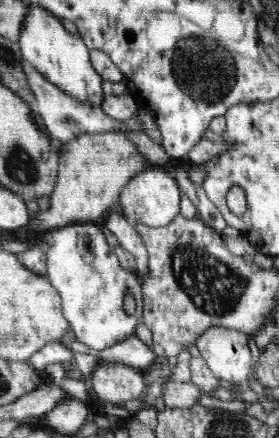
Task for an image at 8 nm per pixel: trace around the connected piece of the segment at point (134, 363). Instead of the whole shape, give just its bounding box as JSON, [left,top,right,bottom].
[97,334,167,370]

